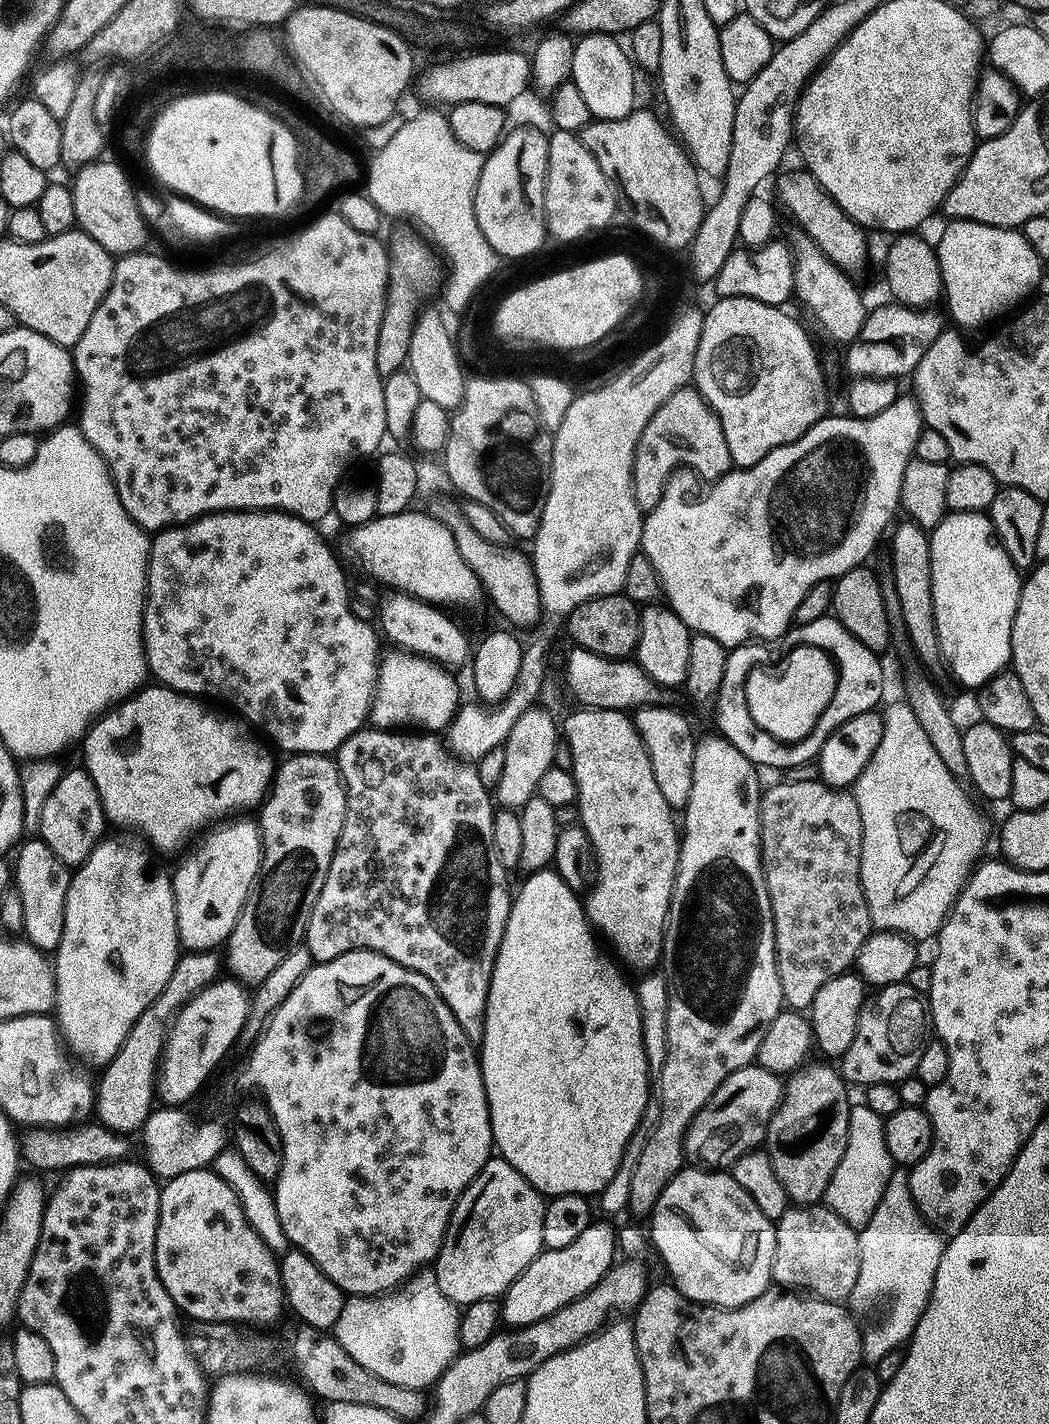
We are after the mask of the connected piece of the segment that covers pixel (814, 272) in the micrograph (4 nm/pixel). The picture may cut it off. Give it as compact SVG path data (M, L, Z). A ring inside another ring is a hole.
M799 230L793 231L790 247L792 249L792 262L796 265L795 299L804 303L804 308L816 319L816 324L832 340L844 340L851 342L860 333L860 327L864 324L866 307L860 292L851 275L843 272L837 264L830 262L822 250Z

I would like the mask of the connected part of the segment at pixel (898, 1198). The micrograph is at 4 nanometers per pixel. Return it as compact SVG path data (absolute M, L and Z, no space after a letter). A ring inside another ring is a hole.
M895 1167L882 1199L875 1207L870 1222L861 1229L858 1281L850 1297L855 1310L880 1308L877 1328L863 1333L861 1355L875 1364L890 1351L901 1349L912 1334L929 1304L938 1264L944 1253L941 1233L925 1223L909 1190L907 1169Z

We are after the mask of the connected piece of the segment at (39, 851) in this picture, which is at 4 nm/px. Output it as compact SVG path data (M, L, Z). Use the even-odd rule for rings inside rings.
M39 838L26 840L19 845L15 853L17 856L16 864L14 860L14 891L22 898L23 935L28 943L48 954L60 945L64 929L66 894L70 890L72 872L69 865L62 863L54 854L54 850L46 846L44 840Z

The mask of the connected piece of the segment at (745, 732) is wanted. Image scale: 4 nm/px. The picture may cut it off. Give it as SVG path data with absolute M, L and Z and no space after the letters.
M831 615L818 618L818 622L810 622L793 626L784 633L786 642L790 642L794 646L794 650L815 650L825 652L830 659L836 663L836 689L832 692L832 697L828 700L828 705L821 710L820 713L815 713L814 730L809 730L800 746L794 748L784 748L780 746L780 738L776 734L772 734L768 728L764 728L756 716L752 716L752 706L750 706L750 698L748 698L748 684L753 680L754 673L758 670L758 662L754 656L754 642L741 644L739 648L734 648L729 651L726 658L726 674L722 674L722 686L716 691L714 697L714 705L716 704L716 724L719 735L725 736L732 745L738 750L742 750L742 754L746 754L746 758L751 760L757 766L765 764L768 768L796 768L803 762L807 756L812 758L819 757L822 746L824 745L825 736L829 736L836 728L840 728L850 718L854 718L863 712L871 712L877 707L876 703L880 700L880 695L884 692L884 672L880 669L881 657L875 652L871 652L866 646L862 646L862 642L858 642L858 638L854 638L854 634L850 634L850 630L846 630L840 621L833 618Z

